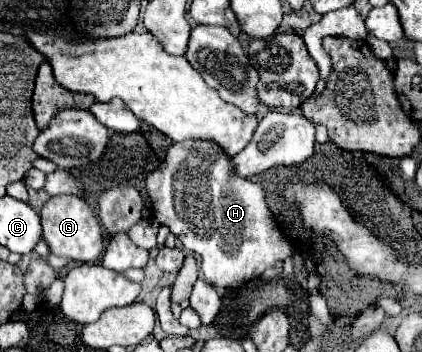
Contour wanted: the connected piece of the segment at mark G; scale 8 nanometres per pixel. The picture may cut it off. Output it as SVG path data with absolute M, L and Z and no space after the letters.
M57 195L45 201L41 213L41 227L43 239L49 245L49 251L59 257L69 257L79 263L97 263L103 251L103 231L93 213L93 209L75 195Z

